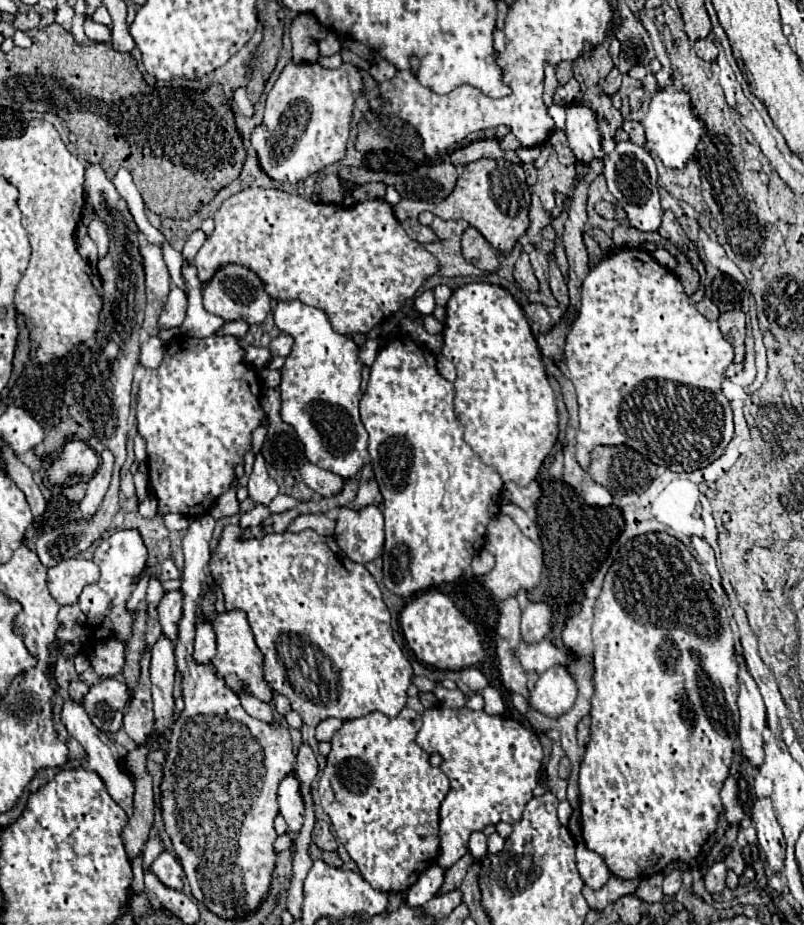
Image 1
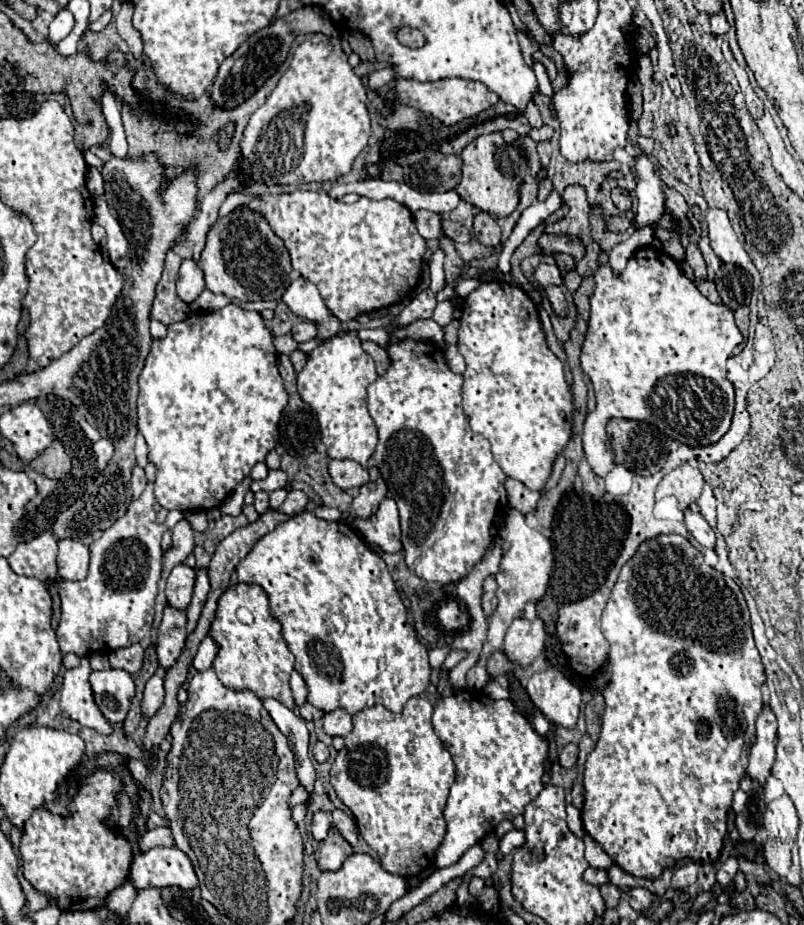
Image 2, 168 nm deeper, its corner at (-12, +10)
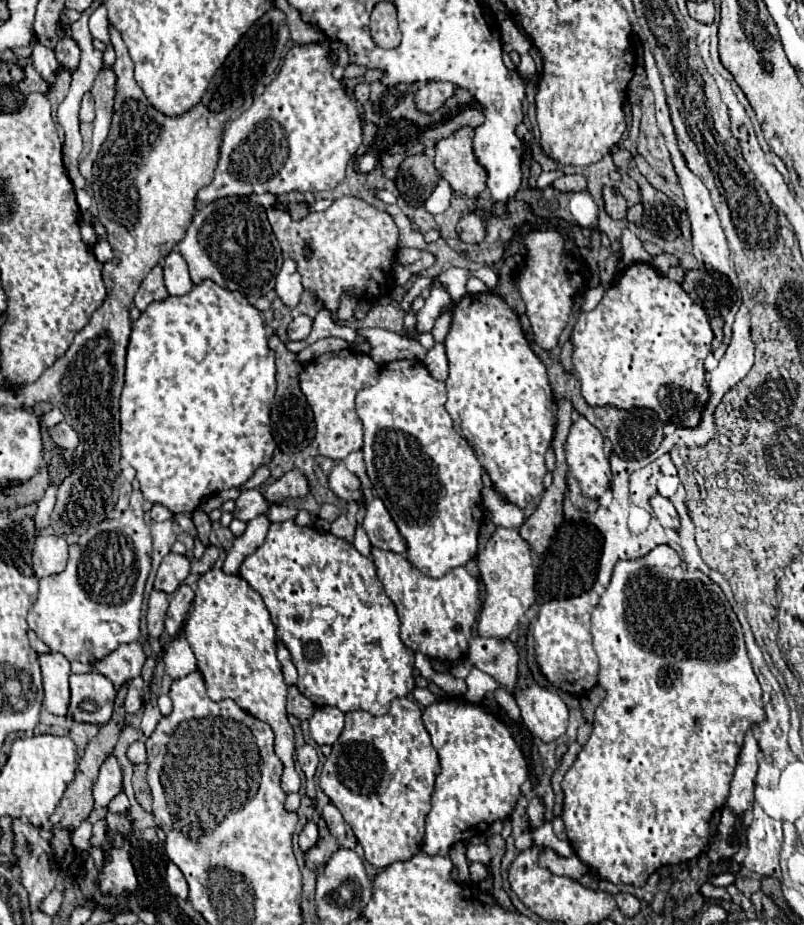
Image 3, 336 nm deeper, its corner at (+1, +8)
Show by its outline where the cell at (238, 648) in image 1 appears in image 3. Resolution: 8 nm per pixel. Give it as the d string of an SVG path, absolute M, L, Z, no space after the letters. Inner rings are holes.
M210 570L206 572L200 580L198 580L198 590L196 590L196 598L194 598L194 606L192 612L186 620L186 630L184 636L188 640L188 644L192 646L196 658L198 658L198 670L204 676L206 682L206 690L208 696L214 702L220 700L234 700L242 710L250 712L252 716L256 716L258 720L266 722L272 726L274 734L276 734L276 754L284 764L284 774L282 774L282 790L286 794L298 792L300 790L300 776L294 770L294 760L292 760L292 752L294 752L294 732L292 726L288 724L286 718L286 684L282 680L282 668L280 662L276 658L276 630L274 624L270 620L270 614L260 598L260 594L240 576L236 574L224 574L222 570Z

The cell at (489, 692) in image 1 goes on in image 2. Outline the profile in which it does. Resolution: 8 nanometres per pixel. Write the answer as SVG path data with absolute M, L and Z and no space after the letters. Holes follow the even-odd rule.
M509 510L505 524L501 528L501 538L503 538L503 558L499 564L499 572L495 574L497 578L497 606L491 614L491 622L489 622L489 630L487 630L487 640L481 648L479 660L477 664L467 672L467 684L471 690L481 690L487 684L488 673L485 670L487 660L501 650L503 646L503 638L507 628L511 626L511 622L515 618L519 618L523 614L523 608L527 602L539 602L547 590L549 584L549 576L551 576L551 566L553 566L553 550L549 540L535 528L527 526L525 516L517 510Z

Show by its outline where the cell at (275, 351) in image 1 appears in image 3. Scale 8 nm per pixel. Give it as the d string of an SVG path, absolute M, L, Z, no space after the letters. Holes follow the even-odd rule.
M296 316L288 326L288 338L290 340L306 340L312 330L312 318L310 316Z

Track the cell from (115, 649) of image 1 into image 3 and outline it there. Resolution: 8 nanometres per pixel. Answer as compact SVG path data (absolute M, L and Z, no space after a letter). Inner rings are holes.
M130 642L130 644L122 644L112 654L102 658L96 664L96 670L100 674L104 674L106 678L110 678L114 682L114 686L120 688L128 680L140 676L144 662L146 662L146 654L144 654L142 644Z

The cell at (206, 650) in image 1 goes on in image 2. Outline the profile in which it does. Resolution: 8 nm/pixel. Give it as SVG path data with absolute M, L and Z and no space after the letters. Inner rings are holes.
M207 636L201 644L199 644L199 650L197 650L197 654L195 654L195 658L193 658L193 668L195 670L207 670L207 668L211 668L211 664L213 664L213 660L215 660L215 652L217 652L217 648L215 648L215 642Z

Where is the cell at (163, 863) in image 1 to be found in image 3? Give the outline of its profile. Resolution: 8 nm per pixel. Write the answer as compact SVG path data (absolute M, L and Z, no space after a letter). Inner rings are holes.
M168 862L168 870L166 870L166 882L168 882L168 888L170 892L176 896L176 898L186 898L188 896L188 884L184 880L184 874L180 872L180 868L172 862Z

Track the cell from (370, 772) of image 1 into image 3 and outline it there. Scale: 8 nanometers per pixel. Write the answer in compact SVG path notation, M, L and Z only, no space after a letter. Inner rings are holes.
M404 696L396 698L390 712L384 716L372 716L364 710L346 714L346 728L334 742L332 754L324 762L318 784L354 830L360 846L364 848L366 862L378 870L384 870L392 862L410 860L414 854L418 854L424 842L424 820L430 812L430 796L438 770L438 754L422 724L422 710L412 696Z

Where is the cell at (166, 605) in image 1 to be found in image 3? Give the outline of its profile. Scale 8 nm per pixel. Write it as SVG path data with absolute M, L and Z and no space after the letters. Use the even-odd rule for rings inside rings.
M168 554L156 574L156 582L154 582L154 590L162 590L166 594L172 594L190 574L190 562L186 560L186 556L180 554Z

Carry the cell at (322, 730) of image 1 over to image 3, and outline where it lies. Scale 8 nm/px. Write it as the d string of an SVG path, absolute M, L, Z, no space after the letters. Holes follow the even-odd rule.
M332 706L316 708L314 716L310 718L310 736L316 744L334 744L344 730L344 714Z

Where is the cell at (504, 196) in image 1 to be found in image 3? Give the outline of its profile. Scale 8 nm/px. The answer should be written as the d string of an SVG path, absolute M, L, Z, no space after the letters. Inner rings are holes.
M462 128L450 138L440 140L436 144L434 166L456 194L478 198L486 188L486 170L482 170L482 164L474 158L472 138L474 130Z

